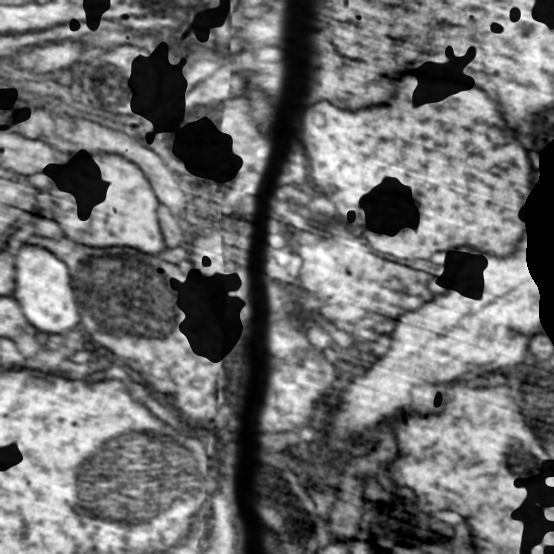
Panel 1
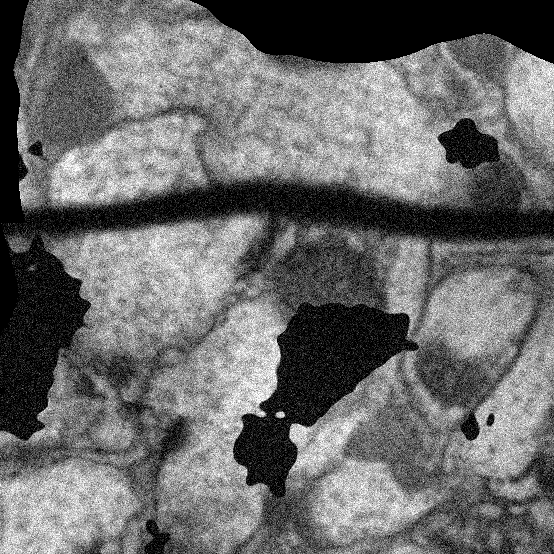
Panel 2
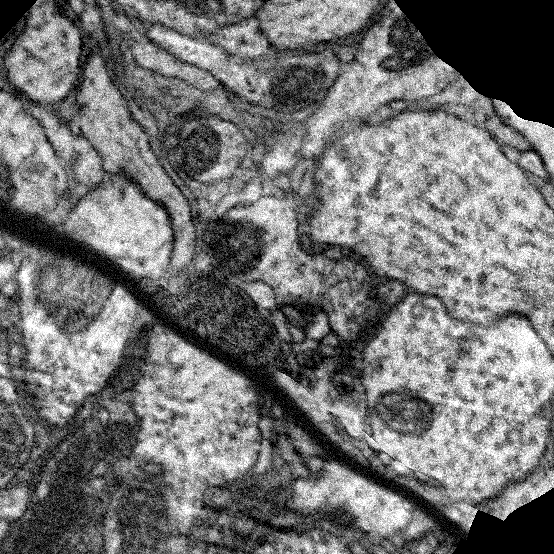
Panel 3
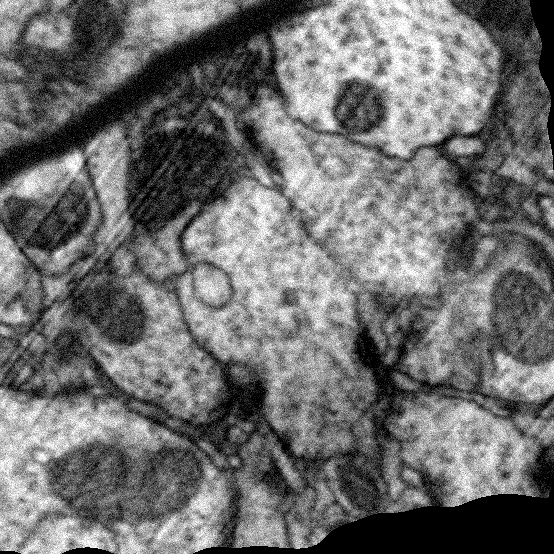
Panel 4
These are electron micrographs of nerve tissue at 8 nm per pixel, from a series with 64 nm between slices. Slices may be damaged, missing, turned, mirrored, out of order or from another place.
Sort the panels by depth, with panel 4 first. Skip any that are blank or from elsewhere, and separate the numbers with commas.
4, 2, 3, 1

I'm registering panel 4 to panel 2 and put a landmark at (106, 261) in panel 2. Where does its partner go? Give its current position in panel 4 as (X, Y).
(415, 197)

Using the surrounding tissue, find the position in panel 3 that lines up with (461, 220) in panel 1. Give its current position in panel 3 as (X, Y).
(454, 460)

